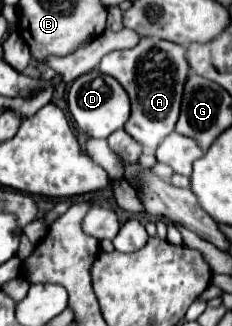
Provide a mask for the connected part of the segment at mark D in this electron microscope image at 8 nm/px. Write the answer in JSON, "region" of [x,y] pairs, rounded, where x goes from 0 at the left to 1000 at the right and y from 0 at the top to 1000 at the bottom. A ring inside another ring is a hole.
{"region":[[[422,212],[345,230],[302,255],[293,273],[293,334],[328,371],[328,390],[414,426],[457,426],[500,396],[526,396],[543,365],[560,359],[560,304],[534,267],[474,230],[431,224]]]}

